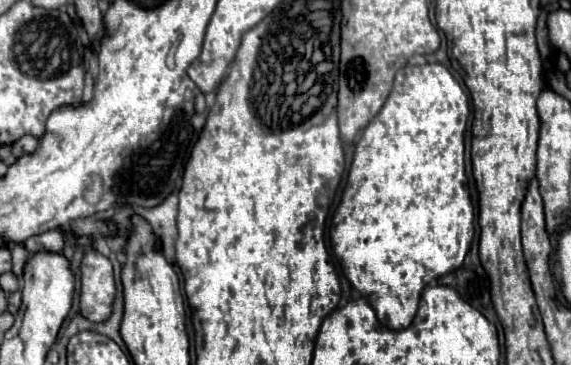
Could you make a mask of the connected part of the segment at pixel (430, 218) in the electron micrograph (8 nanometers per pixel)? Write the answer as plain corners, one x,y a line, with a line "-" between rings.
407,65
397,71
383,109
357,141
347,187
333,215
331,245
351,285
369,299
379,323
389,329
411,325
423,283
461,267
473,241
475,215
464,160
464,133
470,114
468,96
445,65

